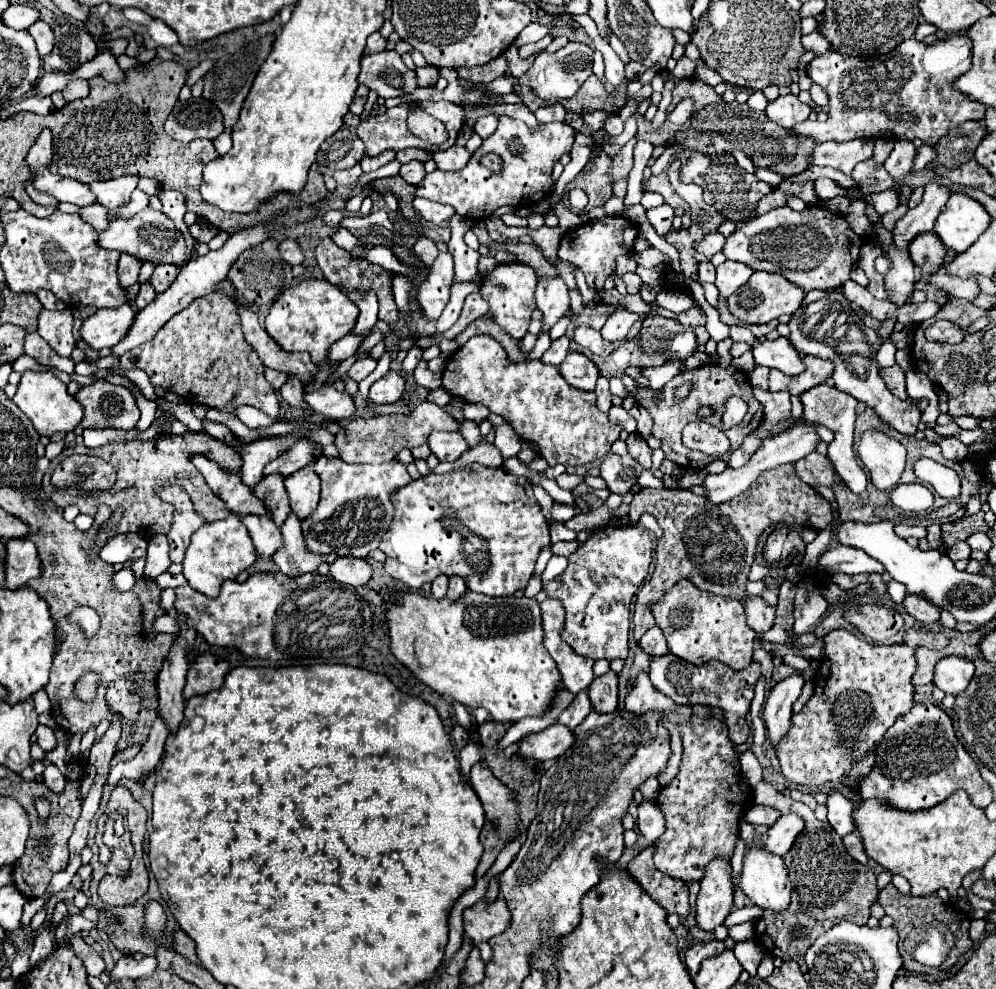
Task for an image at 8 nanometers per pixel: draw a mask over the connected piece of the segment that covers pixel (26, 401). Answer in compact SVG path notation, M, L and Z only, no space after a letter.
M26 370L18 384L18 392L14 394L12 402L32 420L36 432L40 436L52 438L54 434L68 434L72 432L82 420L82 406L66 392L66 384L54 378L50 372L32 372Z

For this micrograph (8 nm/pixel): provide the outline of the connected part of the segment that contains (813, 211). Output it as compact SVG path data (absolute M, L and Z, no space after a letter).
M782 206L782 208L766 212L764 216L758 216L758 218L752 218L748 222L742 222L740 228L732 236L726 238L724 254L726 254L728 260L748 264L752 270L764 270L764 272L782 274L790 282L802 286L806 292L814 290L814 288L832 290L836 286L842 286L850 278L850 272L856 266L858 256L860 256L862 240L864 240L864 236L856 234L842 214L830 212L828 208L806 206L802 212L796 212L796 210L788 208L788 206Z

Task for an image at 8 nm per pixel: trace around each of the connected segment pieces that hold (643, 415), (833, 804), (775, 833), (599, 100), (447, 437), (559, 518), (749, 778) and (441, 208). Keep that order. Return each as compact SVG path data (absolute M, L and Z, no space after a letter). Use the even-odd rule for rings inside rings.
M634 404L628 412L632 412L632 416L636 416L638 422L638 432L642 432L642 438L650 438L652 436L652 428L654 428L654 420L648 414L648 410L640 404Z
M834 792L834 794L828 796L826 806L828 806L828 822L836 830L838 836L846 836L846 834L854 832L854 828L856 828L854 820L852 820L854 806L848 798Z
M786 814L786 816L780 816L762 836L760 836L760 842L762 842L762 848L766 852L772 852L776 856L784 856L794 838L800 834L800 830L804 828L804 820L798 816L798 814Z
M592 74L590 80L584 82L584 86L576 92L574 98L564 99L560 102L568 112L578 114L578 116L586 116L586 114L592 114L596 110L602 110L606 114L616 114L618 112L616 100L612 104L612 100L606 94L606 88L604 88L602 80L596 74Z
M458 430L456 432L432 432L428 438L428 446L440 462L456 462L468 450L468 442Z
M554 502L554 506L552 506L552 518L554 518L556 522L566 522L566 520L570 520L572 516L576 516L578 512L580 512L580 508L572 508L572 506L558 504L558 502Z
M751 748L739 755L739 763L744 779L752 788L763 780L760 763Z
M414 198L414 208L418 210L418 214L424 220L428 220L428 222L432 222L436 226L442 224L442 222L446 222L446 220L450 220L456 214L452 206L448 206L448 204L436 204L436 202L426 200L426 198Z

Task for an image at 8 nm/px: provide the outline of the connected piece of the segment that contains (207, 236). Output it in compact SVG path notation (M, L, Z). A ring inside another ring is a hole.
M195 223L189 227L189 232L194 239L199 239L200 243L208 243L220 232L220 229L210 224Z

